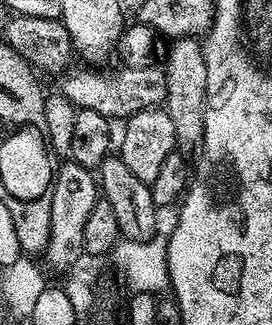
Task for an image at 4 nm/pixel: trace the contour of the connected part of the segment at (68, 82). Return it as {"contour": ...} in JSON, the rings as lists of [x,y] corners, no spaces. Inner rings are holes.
{"contour":[[[150,65],[143,69],[122,66],[121,71],[108,75],[105,71],[70,70],[61,80],[60,94],[67,97],[78,109],[95,109],[110,121],[124,121],[148,107],[156,107],[165,102],[165,72],[160,66]]]}

